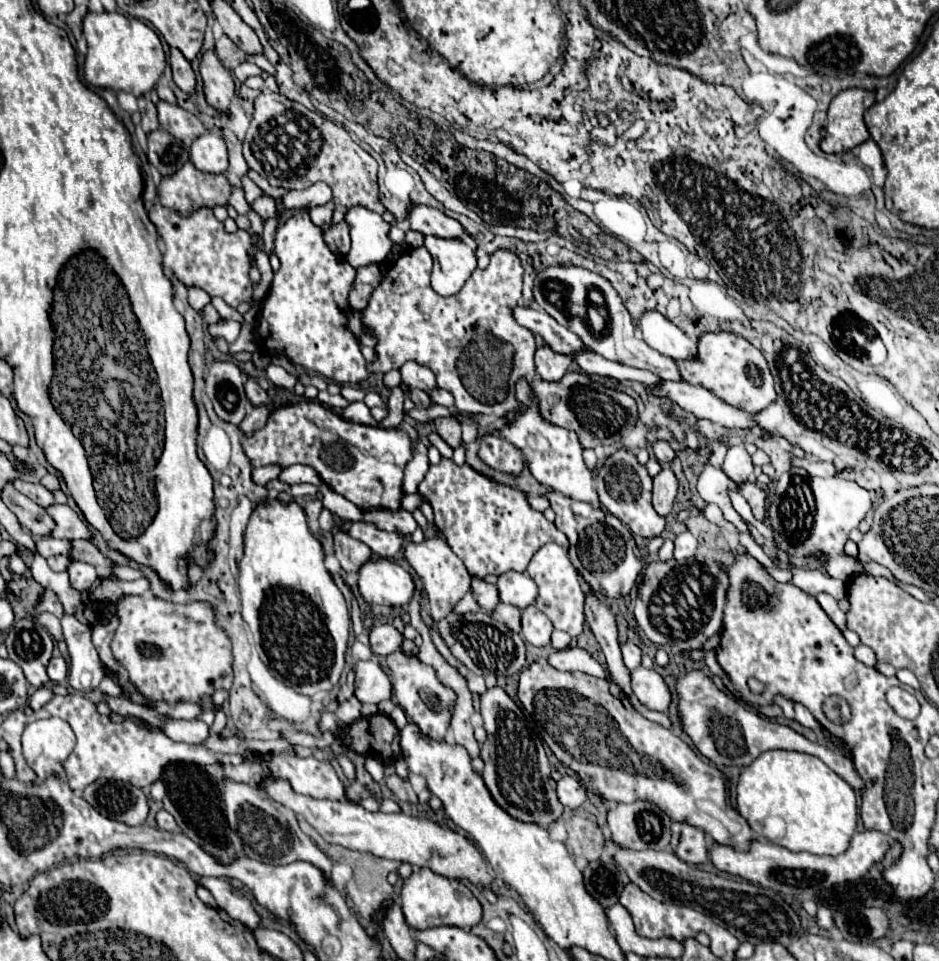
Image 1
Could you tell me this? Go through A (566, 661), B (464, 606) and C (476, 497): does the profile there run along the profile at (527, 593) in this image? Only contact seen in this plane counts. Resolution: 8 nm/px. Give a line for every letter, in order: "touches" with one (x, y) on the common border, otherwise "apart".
A: apart
B: apart
C: touches (511, 570)

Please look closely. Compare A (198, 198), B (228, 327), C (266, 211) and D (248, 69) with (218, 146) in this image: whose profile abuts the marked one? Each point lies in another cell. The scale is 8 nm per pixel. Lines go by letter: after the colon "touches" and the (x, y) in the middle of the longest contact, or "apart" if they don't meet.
A: touches (204, 170)
B: apart
C: apart
D: apart

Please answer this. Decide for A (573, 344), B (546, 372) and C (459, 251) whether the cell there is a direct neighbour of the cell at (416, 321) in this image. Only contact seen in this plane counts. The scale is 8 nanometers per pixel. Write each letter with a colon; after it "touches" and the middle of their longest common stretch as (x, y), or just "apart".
A: touches (518, 322)
B: touches (534, 363)
C: touches (457, 291)

